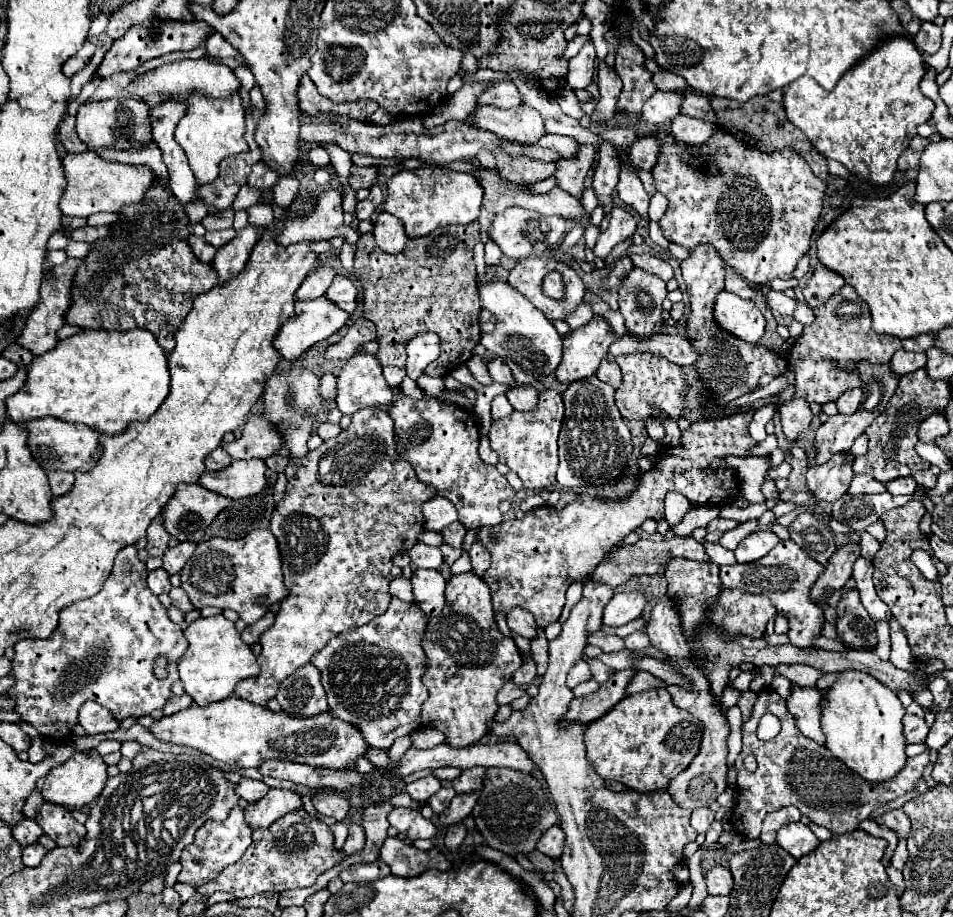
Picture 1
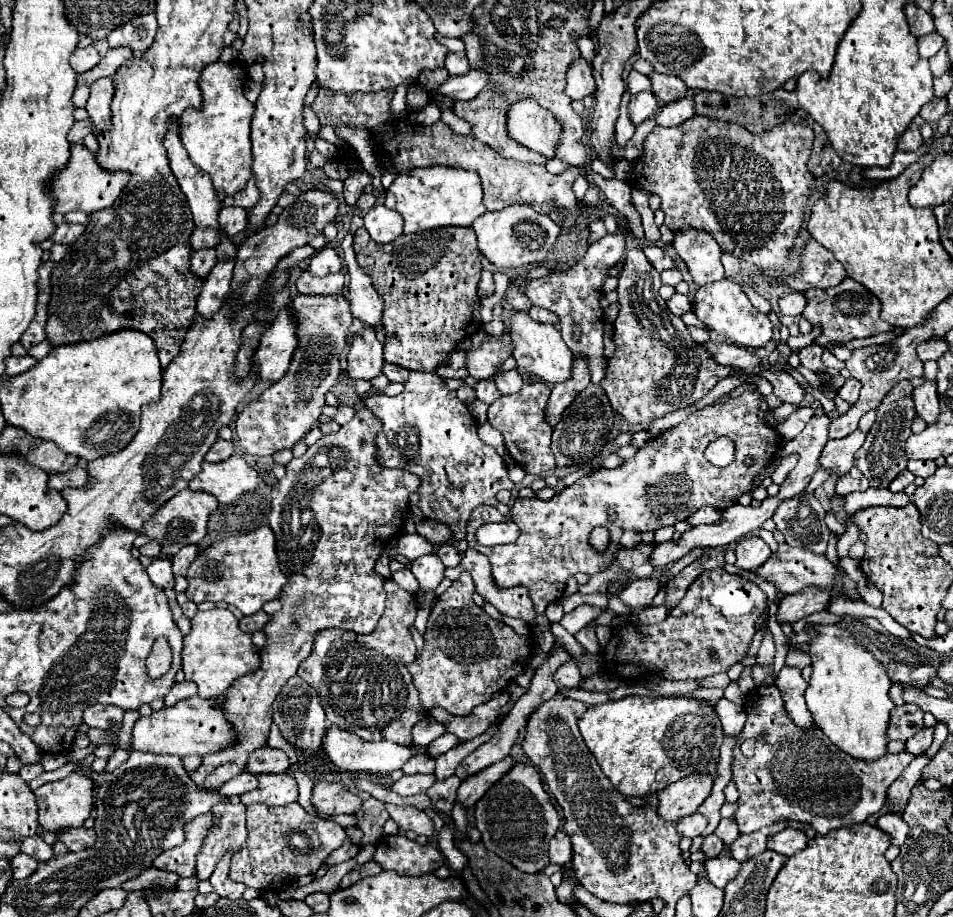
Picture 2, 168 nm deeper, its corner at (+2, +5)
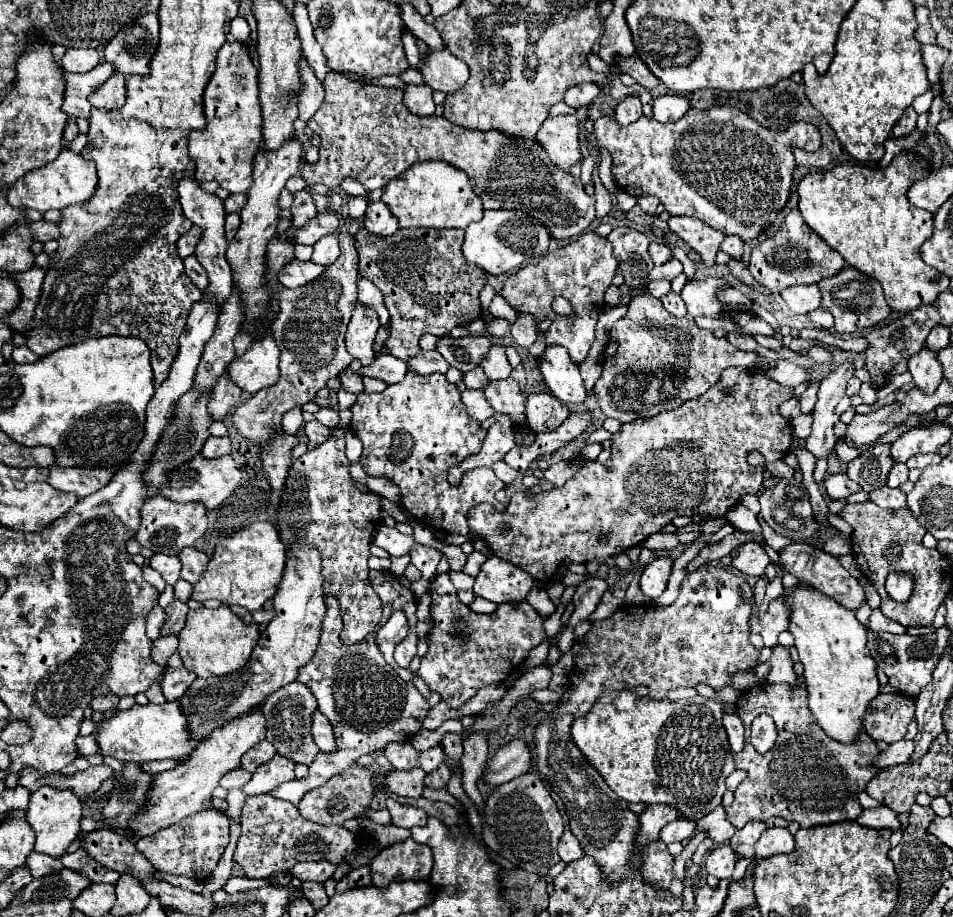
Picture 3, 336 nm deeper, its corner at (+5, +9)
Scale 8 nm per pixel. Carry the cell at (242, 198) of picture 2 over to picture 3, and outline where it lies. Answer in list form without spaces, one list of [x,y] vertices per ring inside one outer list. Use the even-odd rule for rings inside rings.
[[[232,194],[228,200],[224,200],[224,208],[226,212],[240,212],[242,206],[246,204],[246,194]]]

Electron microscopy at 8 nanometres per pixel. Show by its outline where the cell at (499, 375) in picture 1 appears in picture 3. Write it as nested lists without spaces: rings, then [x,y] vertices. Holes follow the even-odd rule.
[[[480,334],[480,336],[466,336],[466,338],[452,338],[452,336],[442,336],[436,342],[436,352],[442,354],[442,358],[462,370],[468,372],[480,364],[488,348],[492,346],[490,338]]]

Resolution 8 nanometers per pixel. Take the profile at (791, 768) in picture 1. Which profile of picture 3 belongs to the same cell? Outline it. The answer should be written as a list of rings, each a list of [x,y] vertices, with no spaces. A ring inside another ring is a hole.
[[[798,676],[798,684],[758,684],[744,692],[736,702],[736,714],[742,718],[746,728],[746,746],[742,752],[734,754],[736,768],[742,768],[748,772],[748,778],[736,788],[736,798],[732,806],[726,808],[726,818],[736,828],[742,828],[748,820],[768,820],[770,816],[782,816],[786,820],[796,820],[802,828],[812,828],[820,824],[834,824],[842,820],[856,820],[862,812],[862,806],[858,802],[858,794],[866,790],[866,784],[870,778],[874,778],[880,770],[872,766],[872,760],[878,756],[876,742],[862,732],[860,740],[856,744],[840,744],[832,740],[812,716],[808,708],[808,692],[804,678]],[[758,714],[768,714],[774,718],[778,728],[778,742],[776,746],[766,752],[758,754],[754,746],[750,744],[750,724]]]

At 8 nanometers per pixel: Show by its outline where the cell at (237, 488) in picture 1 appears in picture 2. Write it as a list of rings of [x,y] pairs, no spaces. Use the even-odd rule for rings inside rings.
[[[233,454],[225,462],[209,464],[203,462],[203,470],[189,482],[191,490],[203,490],[217,496],[219,502],[227,504],[233,498],[253,492],[259,484],[259,472],[253,470],[243,456]]]

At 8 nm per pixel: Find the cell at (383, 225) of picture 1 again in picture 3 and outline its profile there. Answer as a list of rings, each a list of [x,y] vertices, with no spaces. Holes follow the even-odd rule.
[[[370,202],[366,208],[364,228],[376,236],[392,236],[398,230],[398,220],[384,202]]]

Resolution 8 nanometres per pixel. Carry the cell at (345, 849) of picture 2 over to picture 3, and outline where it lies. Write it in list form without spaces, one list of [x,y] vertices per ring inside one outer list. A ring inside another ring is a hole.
[[[322,860],[322,862],[300,862],[292,868],[292,876],[300,882],[326,882],[334,874],[336,866]]]

